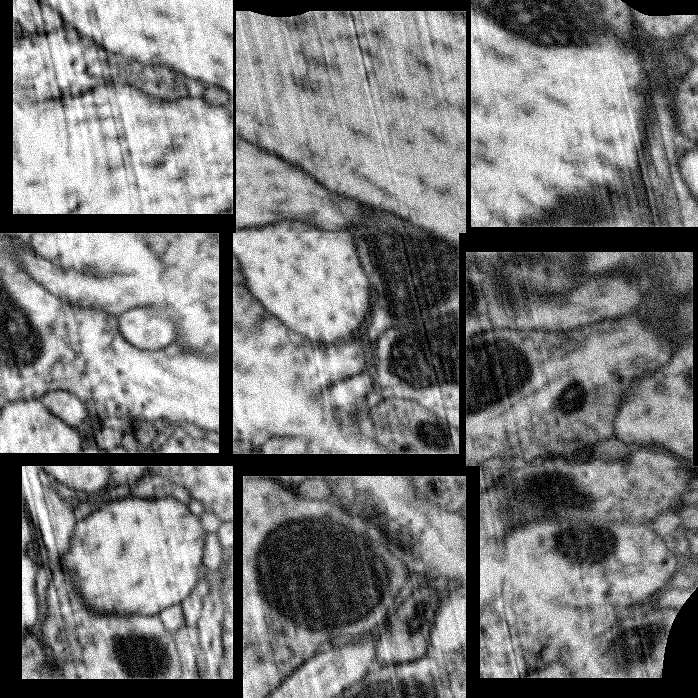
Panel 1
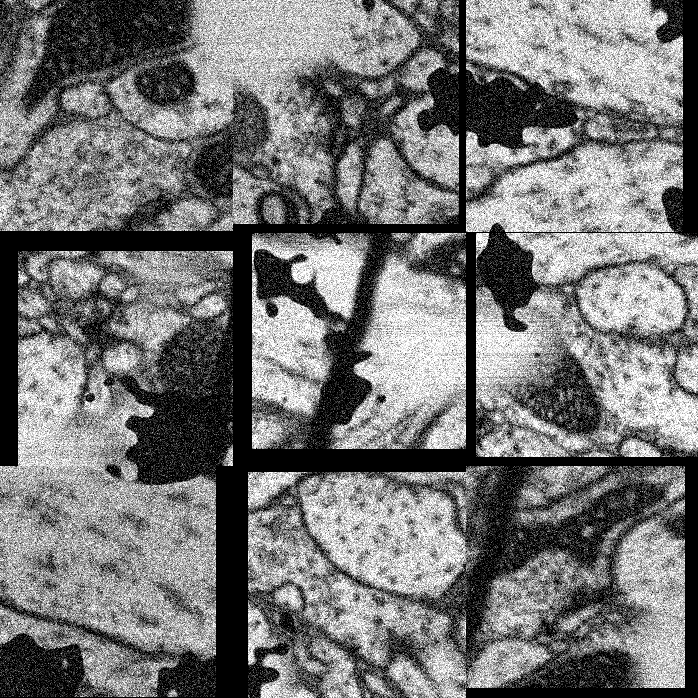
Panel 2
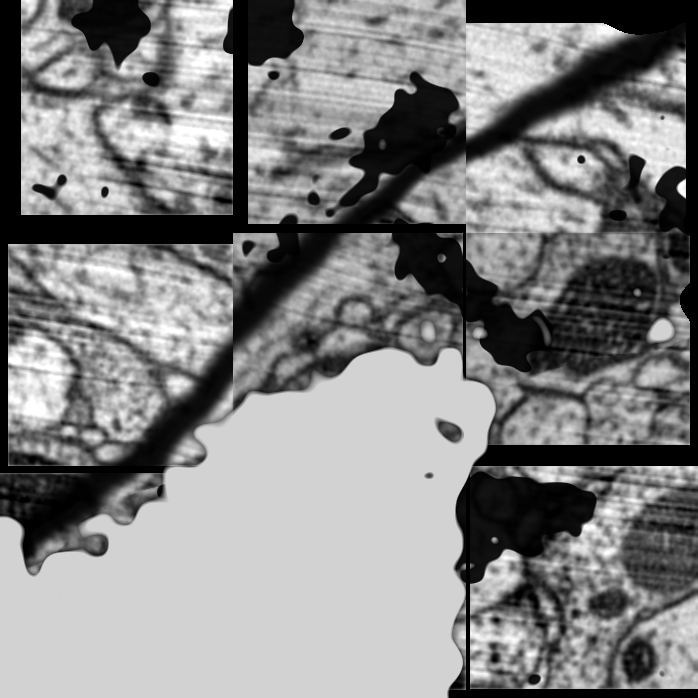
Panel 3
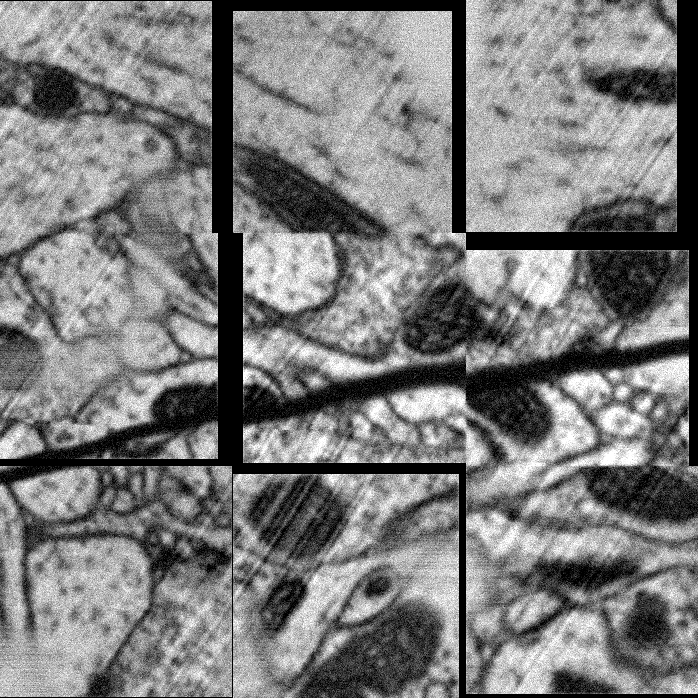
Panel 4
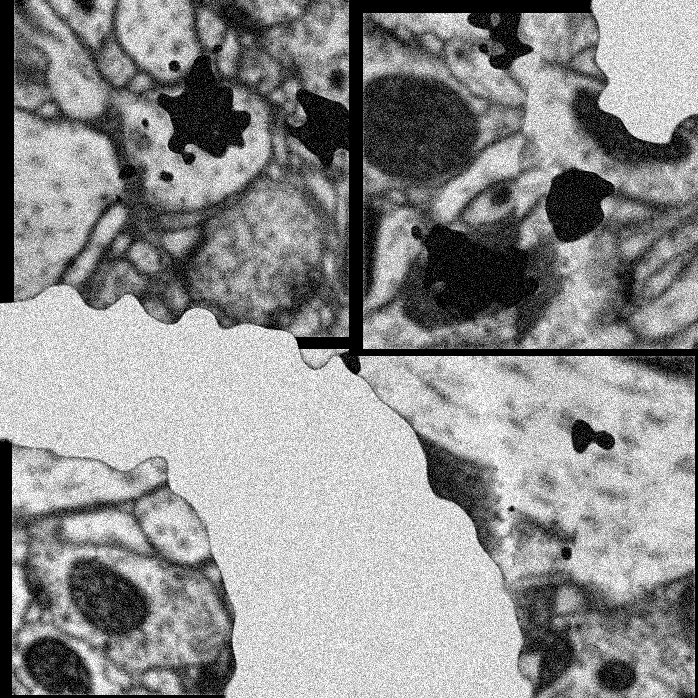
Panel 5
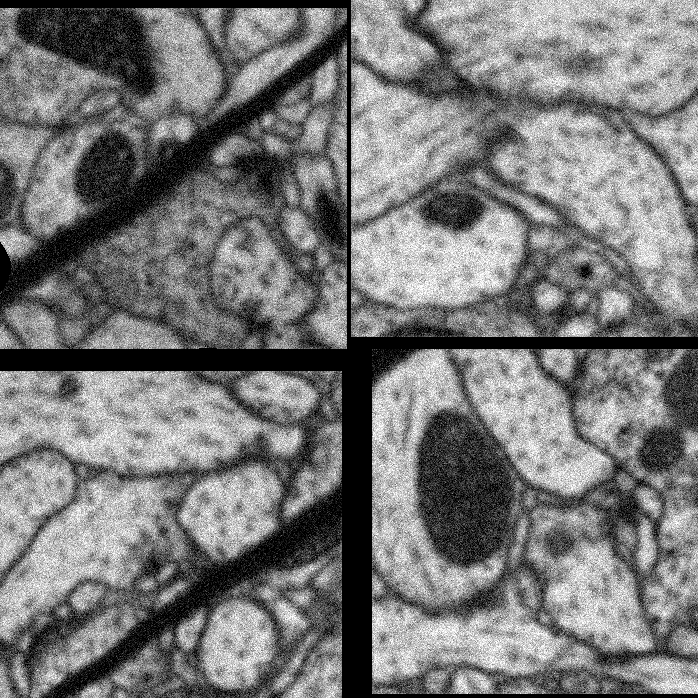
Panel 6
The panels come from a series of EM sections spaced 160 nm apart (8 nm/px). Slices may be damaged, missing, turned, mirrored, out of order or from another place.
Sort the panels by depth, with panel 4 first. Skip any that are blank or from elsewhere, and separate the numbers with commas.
4, 5, 1, 2, 3, 6

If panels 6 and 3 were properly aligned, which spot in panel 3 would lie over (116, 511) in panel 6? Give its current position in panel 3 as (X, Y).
(382, 240)

